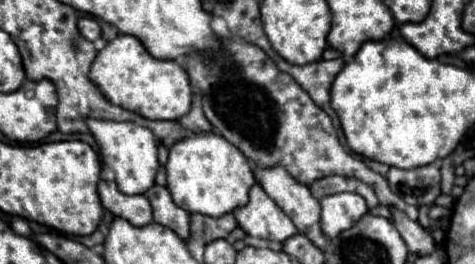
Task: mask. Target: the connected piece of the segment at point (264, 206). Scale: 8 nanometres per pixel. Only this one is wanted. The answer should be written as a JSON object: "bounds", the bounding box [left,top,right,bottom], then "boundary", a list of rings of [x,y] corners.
{"bounds":[232,183,298,241],"boundary":[[[254,183],[250,189],[250,201],[244,207],[232,211],[238,225],[252,237],[268,241],[286,241],[292,233],[298,233],[292,219],[266,195],[266,191]]]}

